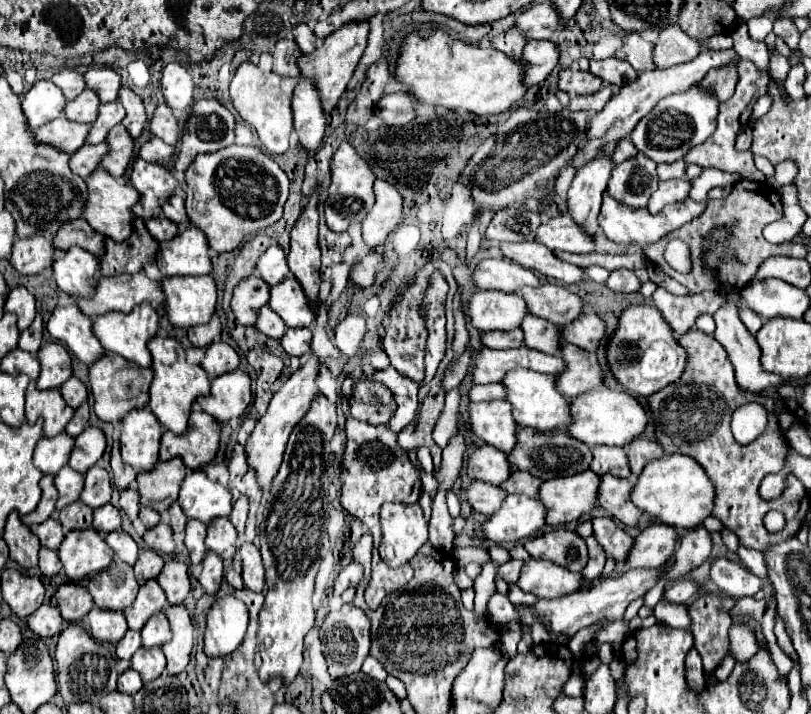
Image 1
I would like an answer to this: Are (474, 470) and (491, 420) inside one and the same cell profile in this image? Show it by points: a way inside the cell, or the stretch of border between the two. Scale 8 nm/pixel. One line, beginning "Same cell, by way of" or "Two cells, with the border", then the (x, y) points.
Two cells, with the border (486, 444), (495, 446), (498, 450), (501, 450), (502, 452), (505, 452), (508, 455)

